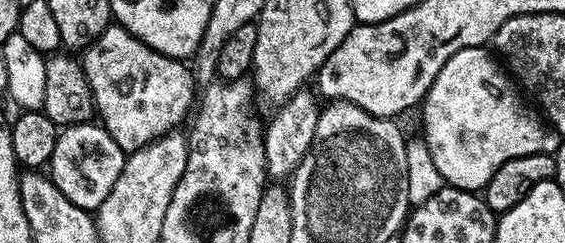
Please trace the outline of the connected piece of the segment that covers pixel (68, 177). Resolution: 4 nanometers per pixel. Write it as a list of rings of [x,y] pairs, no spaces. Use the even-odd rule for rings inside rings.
[[[101,124],[67,126],[56,140],[56,148],[48,163],[48,174],[53,178],[56,188],[60,188],[60,192],[72,200],[72,204],[81,210],[94,212],[112,192],[127,155],[127,151],[122,150],[116,140],[112,140]]]

